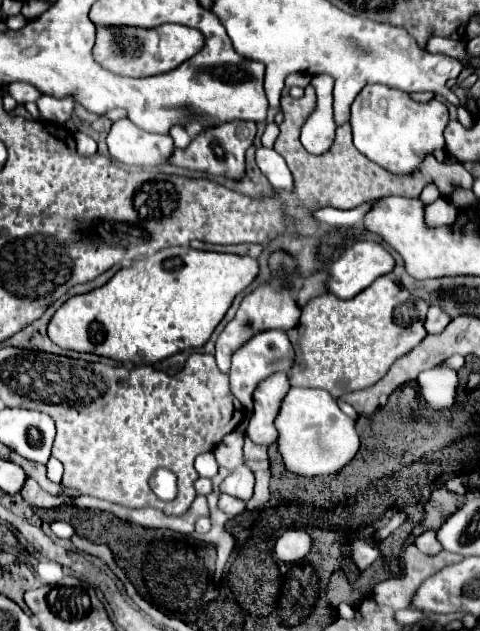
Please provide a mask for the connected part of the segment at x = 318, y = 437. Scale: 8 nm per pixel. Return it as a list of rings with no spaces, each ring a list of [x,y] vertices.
[[[290,388],[282,400],[280,414],[276,418],[280,432],[278,446],[288,470],[300,476],[324,476],[344,468],[358,452],[360,438],[354,420],[348,418],[336,404],[336,400],[324,390]]]

